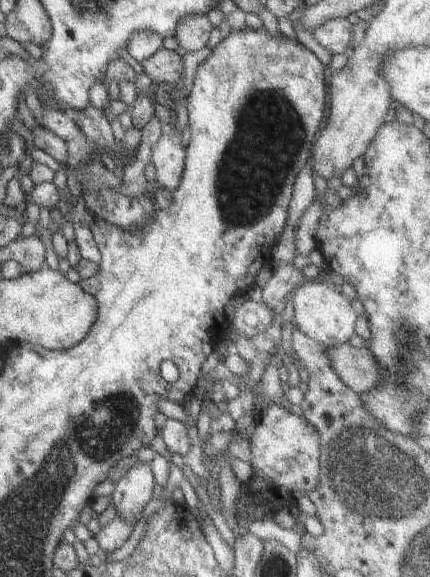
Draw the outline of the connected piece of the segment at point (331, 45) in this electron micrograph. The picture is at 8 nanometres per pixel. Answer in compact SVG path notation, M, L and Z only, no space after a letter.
M333 17L333 19L325 19L315 31L313 35L315 41L325 47L331 55L337 53L345 53L349 56L351 53L351 39L353 33L353 25L346 17Z

